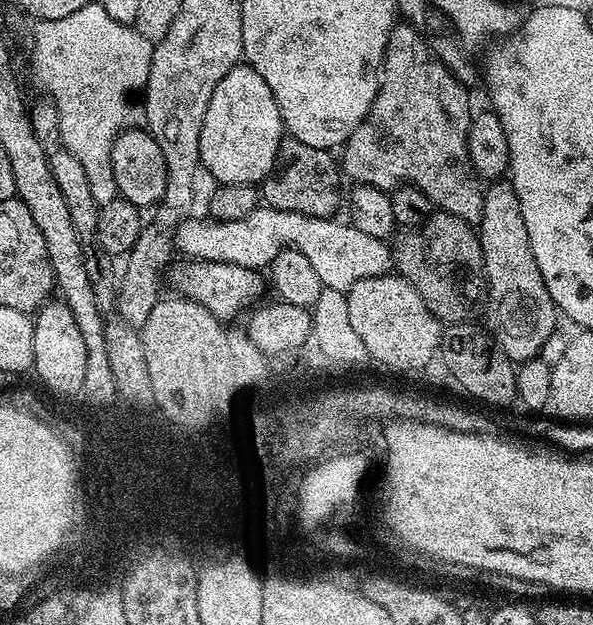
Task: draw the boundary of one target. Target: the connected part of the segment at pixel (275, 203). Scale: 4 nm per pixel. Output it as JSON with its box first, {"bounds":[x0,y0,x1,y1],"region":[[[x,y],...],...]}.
{"bounds":[261,136,341,218],"region":[[[285,136],[279,141],[275,167],[261,183],[261,198],[275,210],[329,218],[338,215],[339,178],[341,166],[332,151],[312,148],[309,144],[301,144],[301,140]]]}

